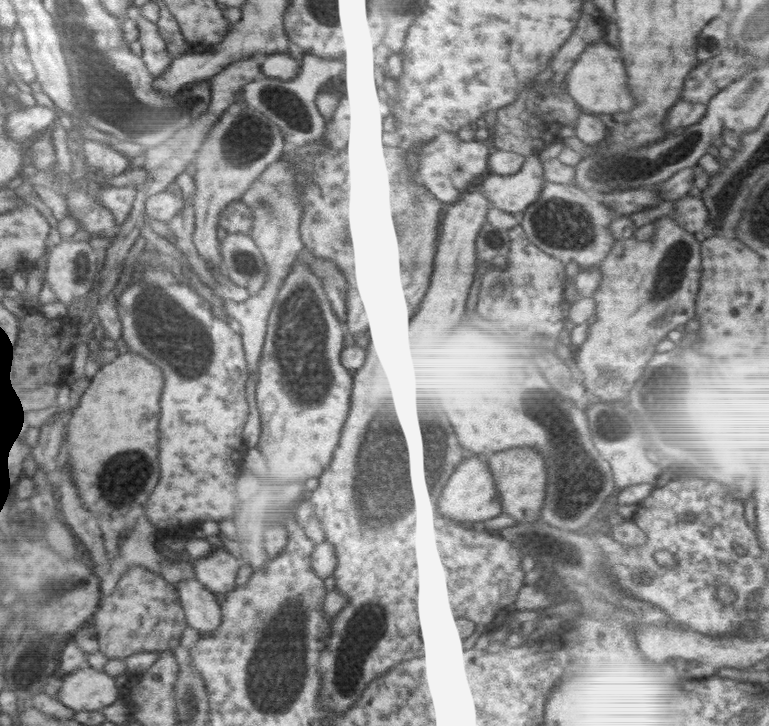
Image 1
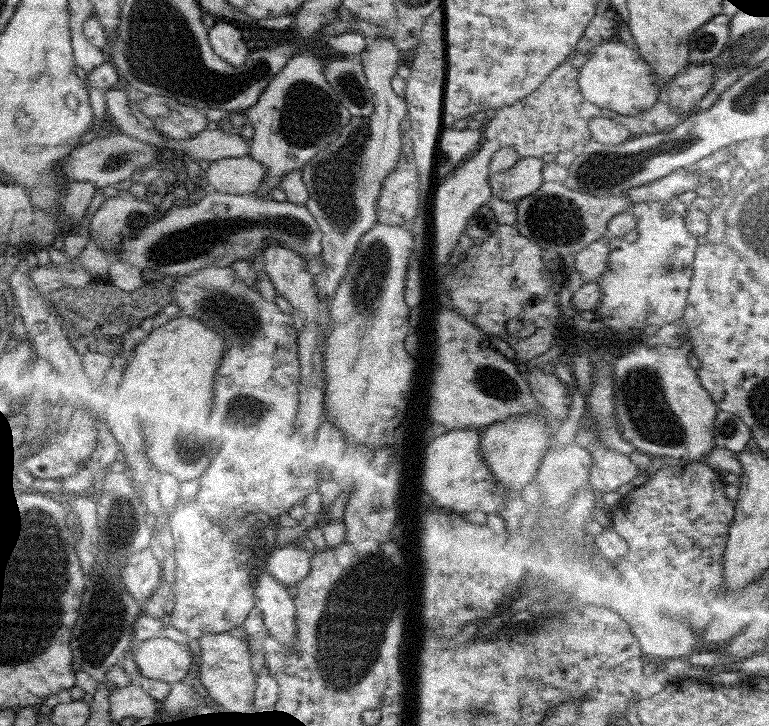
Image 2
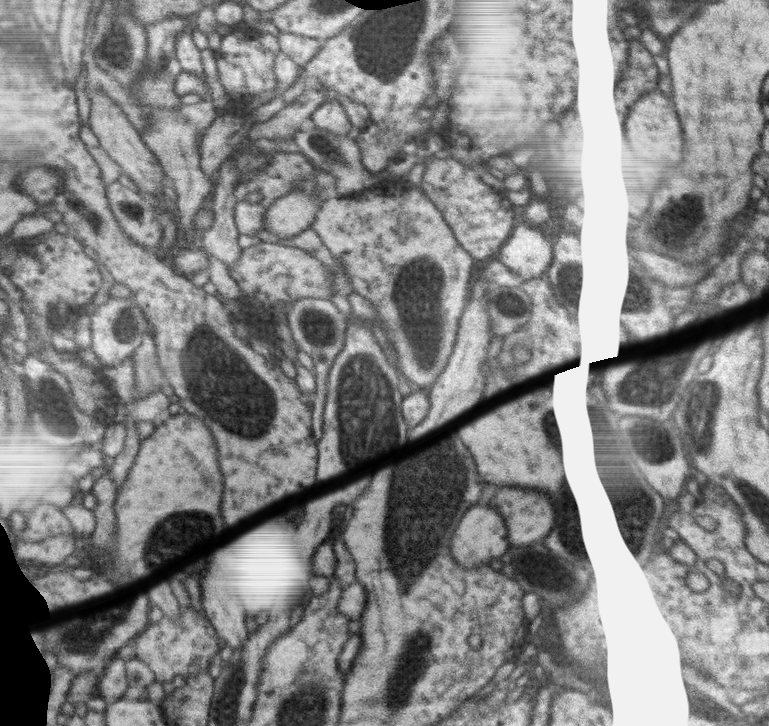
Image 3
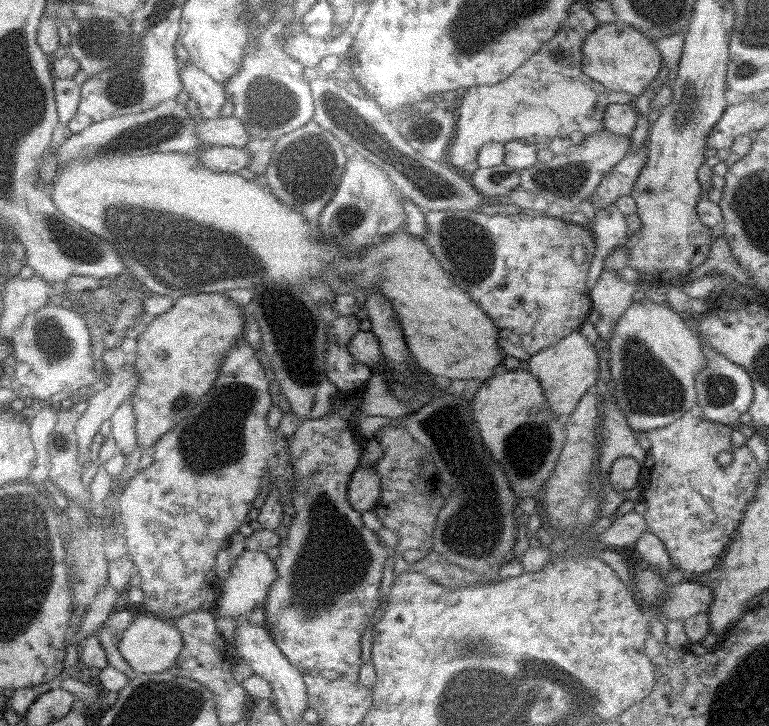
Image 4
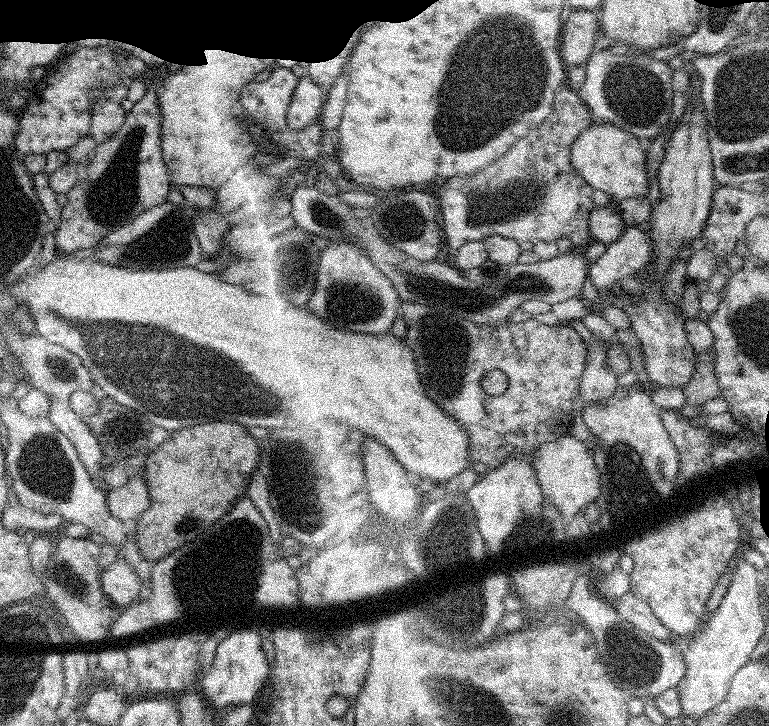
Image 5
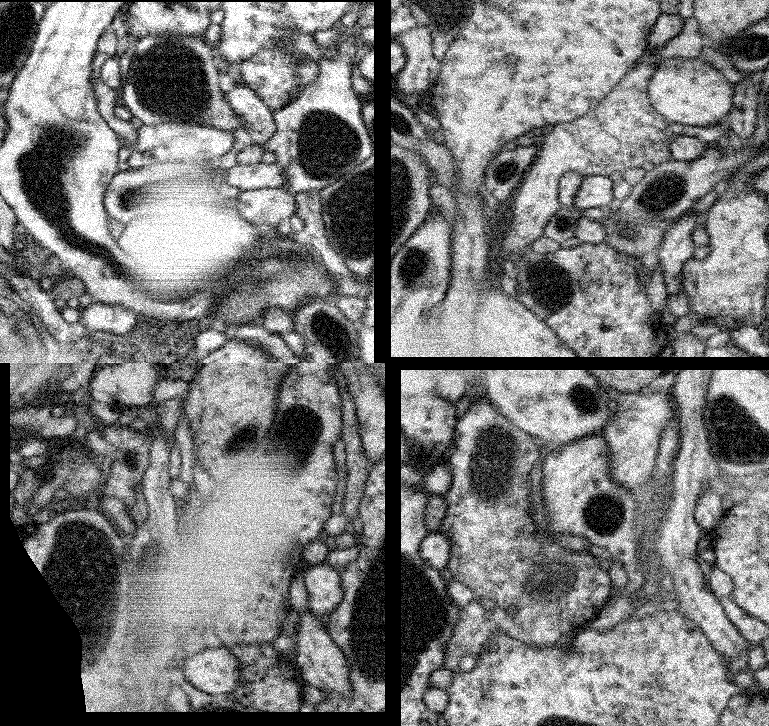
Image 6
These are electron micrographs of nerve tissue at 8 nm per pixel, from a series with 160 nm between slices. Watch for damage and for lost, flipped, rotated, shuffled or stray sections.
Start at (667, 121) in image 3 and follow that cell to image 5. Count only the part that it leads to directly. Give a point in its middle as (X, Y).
(611, 160)

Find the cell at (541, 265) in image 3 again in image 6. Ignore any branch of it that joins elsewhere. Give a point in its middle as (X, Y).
(596, 191)

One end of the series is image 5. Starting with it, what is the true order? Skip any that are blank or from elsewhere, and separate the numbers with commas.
5, 4, 6, 2, 1, 3

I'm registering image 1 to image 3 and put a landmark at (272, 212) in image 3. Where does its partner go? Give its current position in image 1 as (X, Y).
(219, 161)

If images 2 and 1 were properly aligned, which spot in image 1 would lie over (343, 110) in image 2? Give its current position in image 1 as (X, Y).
(283, 133)

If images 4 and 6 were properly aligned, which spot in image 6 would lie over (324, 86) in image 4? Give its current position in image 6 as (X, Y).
(401, 119)

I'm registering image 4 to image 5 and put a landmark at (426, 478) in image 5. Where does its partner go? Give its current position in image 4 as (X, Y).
(438, 365)

